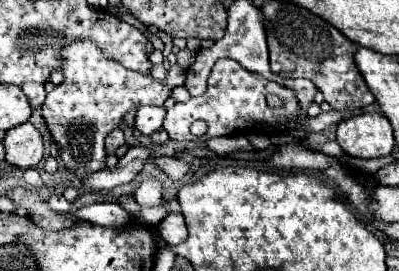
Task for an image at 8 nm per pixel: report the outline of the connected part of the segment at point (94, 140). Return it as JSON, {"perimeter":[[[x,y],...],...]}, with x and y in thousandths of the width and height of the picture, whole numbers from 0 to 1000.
{"perimeter":[[[183,151],[153,181],[153,247],[163,299],[138,314],[108,380],[108,439],[148,542],[148,579],[168,624],[193,653],[248,631],[263,616],[263,506],[303,461],[303,439],[323,410],[343,410],[353,387],[409,387],[429,336],[464,306],[464,255],[434,240],[409,299],[378,277],[353,277],[313,255],[298,225],[268,210],[238,151]]]}

